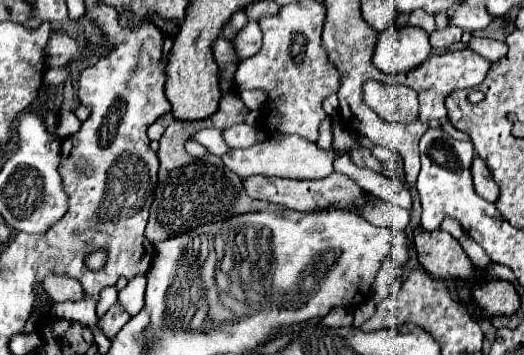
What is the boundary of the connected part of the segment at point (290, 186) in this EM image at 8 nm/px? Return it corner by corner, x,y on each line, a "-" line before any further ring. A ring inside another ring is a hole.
336,171
332,175
328,175
324,179
316,179
316,181
292,181
292,179
280,179
280,177
254,175
254,177
244,179
244,187
252,199
280,203
280,205
284,205
288,209
296,209
296,211
312,211
312,209
320,209
320,207
324,209
324,207
330,207
334,203
342,209
348,209
348,211
362,215
366,221
370,221
374,225
384,225
384,227
390,227
394,231
404,231
408,221
410,221
410,213
406,209
384,203
382,199
374,199
372,195
362,191
348,175
342,175

